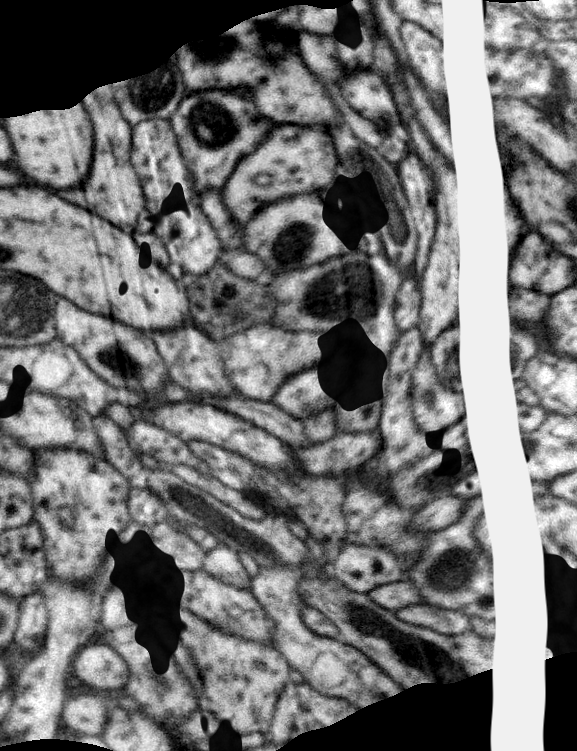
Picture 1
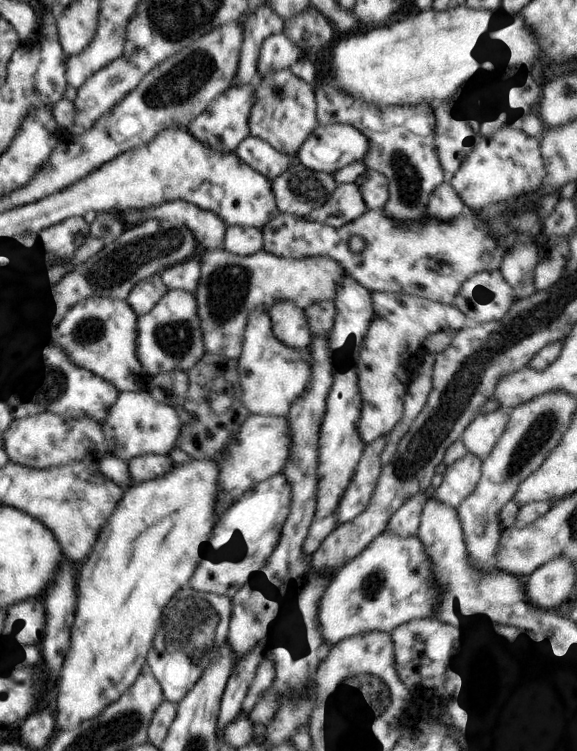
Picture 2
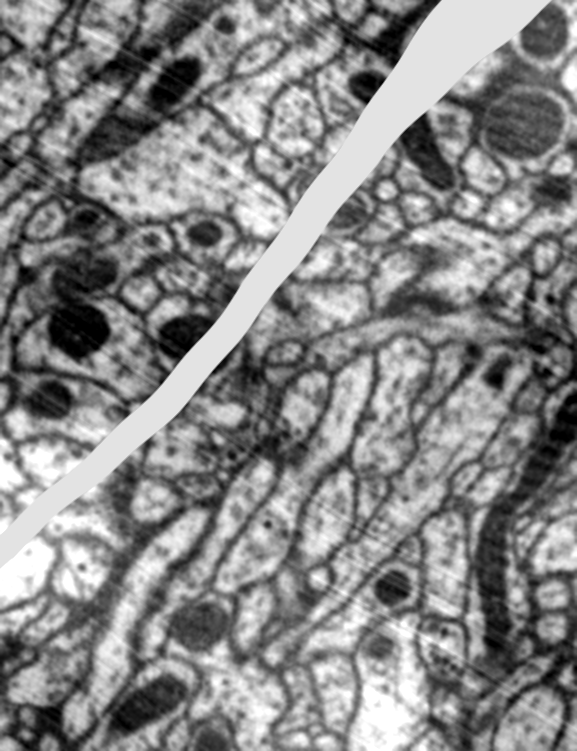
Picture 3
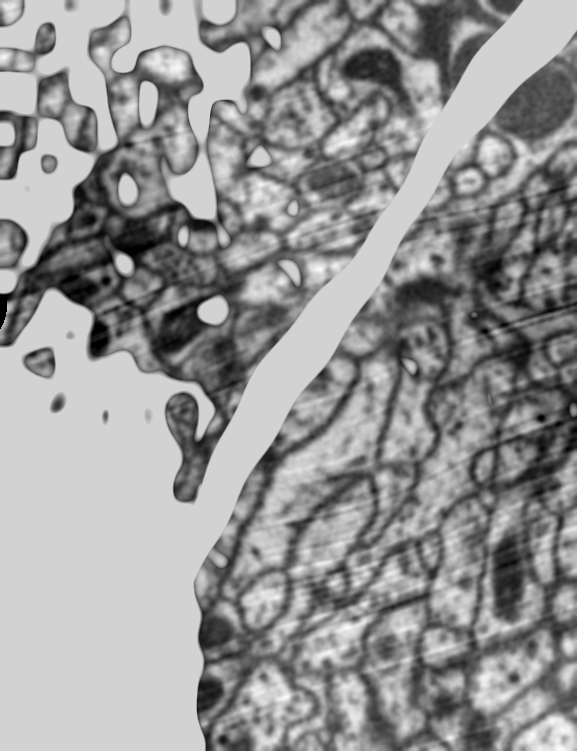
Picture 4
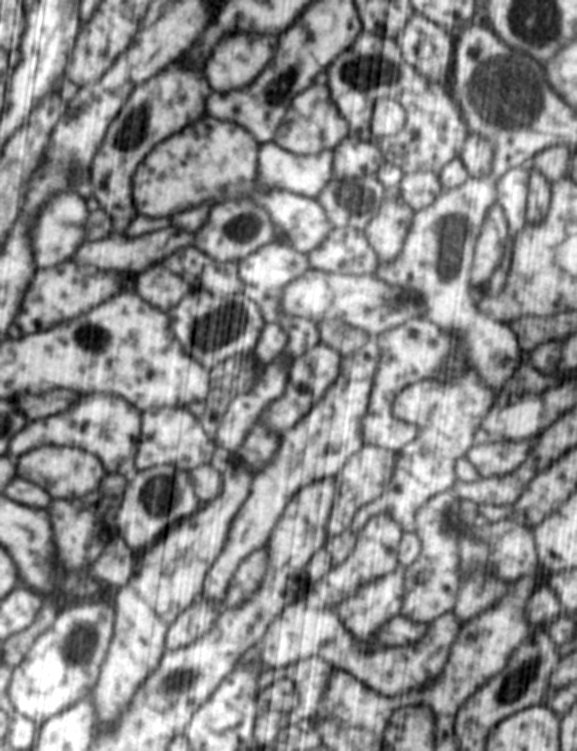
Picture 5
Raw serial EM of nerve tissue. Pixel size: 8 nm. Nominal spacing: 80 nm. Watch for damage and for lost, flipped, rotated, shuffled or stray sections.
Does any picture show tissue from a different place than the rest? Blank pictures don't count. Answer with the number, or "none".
none

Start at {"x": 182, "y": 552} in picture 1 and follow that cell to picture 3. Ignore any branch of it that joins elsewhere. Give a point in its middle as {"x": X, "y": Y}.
{"x": 489, "y": 488}

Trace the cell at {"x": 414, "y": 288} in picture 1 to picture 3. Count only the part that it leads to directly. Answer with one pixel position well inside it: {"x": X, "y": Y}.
{"x": 247, "y": 256}

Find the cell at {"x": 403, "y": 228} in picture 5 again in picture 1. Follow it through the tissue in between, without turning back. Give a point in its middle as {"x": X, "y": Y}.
{"x": 438, "y": 412}

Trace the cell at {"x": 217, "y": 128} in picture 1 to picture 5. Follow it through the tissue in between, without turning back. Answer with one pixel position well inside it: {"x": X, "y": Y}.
{"x": 107, "y": 426}

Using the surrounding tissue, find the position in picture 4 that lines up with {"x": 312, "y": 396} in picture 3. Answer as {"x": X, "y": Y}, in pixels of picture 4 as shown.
{"x": 327, "y": 388}

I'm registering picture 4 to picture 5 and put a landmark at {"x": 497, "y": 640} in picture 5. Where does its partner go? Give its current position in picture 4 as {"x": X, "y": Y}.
{"x": 516, "y": 652}

